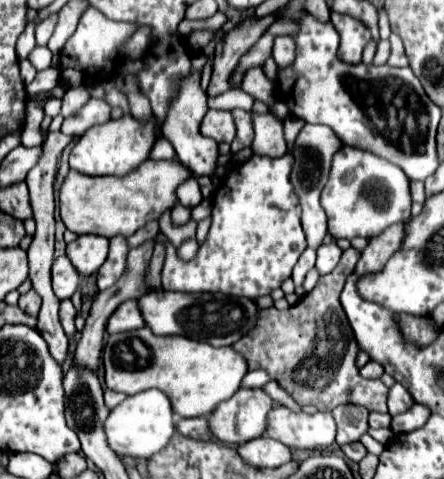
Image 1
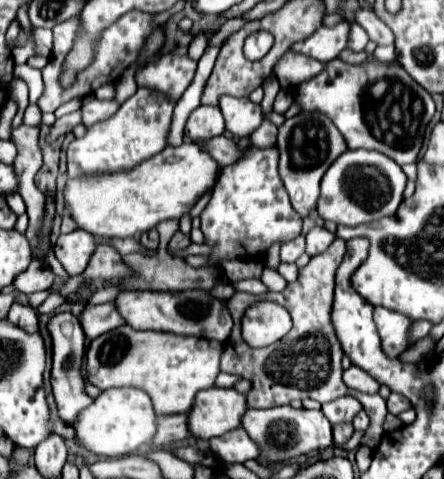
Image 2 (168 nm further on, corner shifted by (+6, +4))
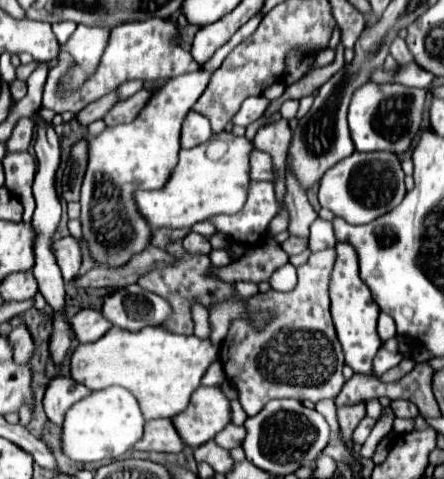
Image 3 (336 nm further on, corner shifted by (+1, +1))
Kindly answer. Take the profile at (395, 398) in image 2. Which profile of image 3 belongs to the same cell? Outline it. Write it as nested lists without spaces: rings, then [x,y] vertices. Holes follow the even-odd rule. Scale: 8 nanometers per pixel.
[[[406,399],[392,401],[392,409],[394,409],[396,417],[418,417],[418,407]]]

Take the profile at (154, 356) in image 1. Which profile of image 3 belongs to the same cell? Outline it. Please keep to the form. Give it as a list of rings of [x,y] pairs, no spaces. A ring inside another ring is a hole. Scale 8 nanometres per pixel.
[[[110,327],[102,339],[84,343],[70,355],[70,375],[90,391],[120,385],[136,395],[144,419],[174,417],[186,409],[190,395],[200,387],[200,379],[218,357],[218,347],[196,335],[176,335],[162,327],[142,327],[142,331],[124,331]]]

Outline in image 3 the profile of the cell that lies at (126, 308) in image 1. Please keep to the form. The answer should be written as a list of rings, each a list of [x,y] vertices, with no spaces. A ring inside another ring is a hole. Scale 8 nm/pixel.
[[[80,309],[68,323],[70,323],[70,327],[74,331],[74,339],[78,343],[98,341],[112,327],[102,317],[102,313],[100,311],[94,311],[94,309]]]

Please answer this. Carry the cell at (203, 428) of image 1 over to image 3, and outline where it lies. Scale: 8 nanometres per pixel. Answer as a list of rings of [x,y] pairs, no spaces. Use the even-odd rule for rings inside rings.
[[[152,419],[146,421],[142,439],[134,445],[140,451],[164,451],[164,453],[180,453],[184,447],[170,419]]]

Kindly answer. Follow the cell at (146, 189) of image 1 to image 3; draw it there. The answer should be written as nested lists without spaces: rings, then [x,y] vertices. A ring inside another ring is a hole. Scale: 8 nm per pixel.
[[[224,131],[226,153],[218,159],[212,159],[210,145],[202,143],[194,149],[182,149],[180,161],[162,191],[136,191],[136,203],[140,213],[148,219],[148,223],[158,227],[192,227],[194,223],[208,221],[220,213],[236,213],[244,207],[248,187],[250,187],[250,169],[248,157],[254,149],[254,143],[246,137],[236,137]]]

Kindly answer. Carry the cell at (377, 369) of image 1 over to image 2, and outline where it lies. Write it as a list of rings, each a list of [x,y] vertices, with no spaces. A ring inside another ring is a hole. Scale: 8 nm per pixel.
[[[351,366],[349,370],[343,372],[343,382],[359,392],[367,392],[367,394],[375,394],[379,390],[379,384],[371,380],[369,374],[365,374],[363,370],[359,370],[357,366]]]

